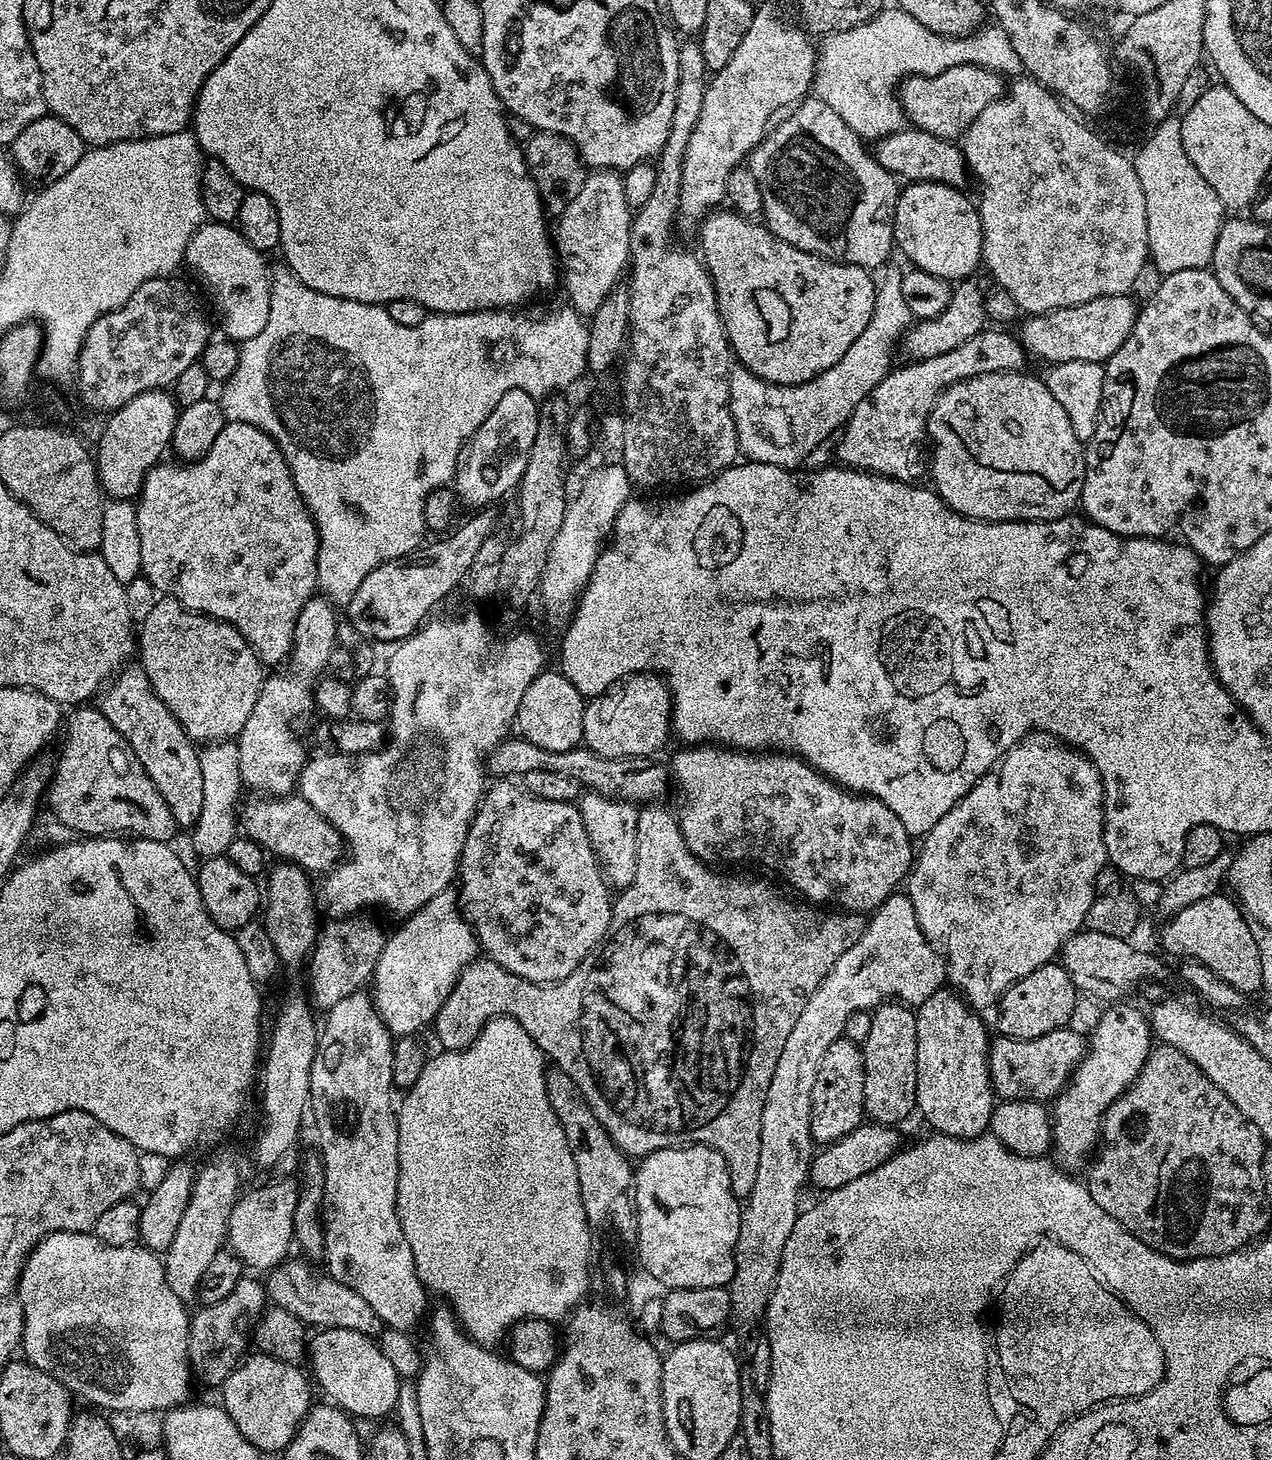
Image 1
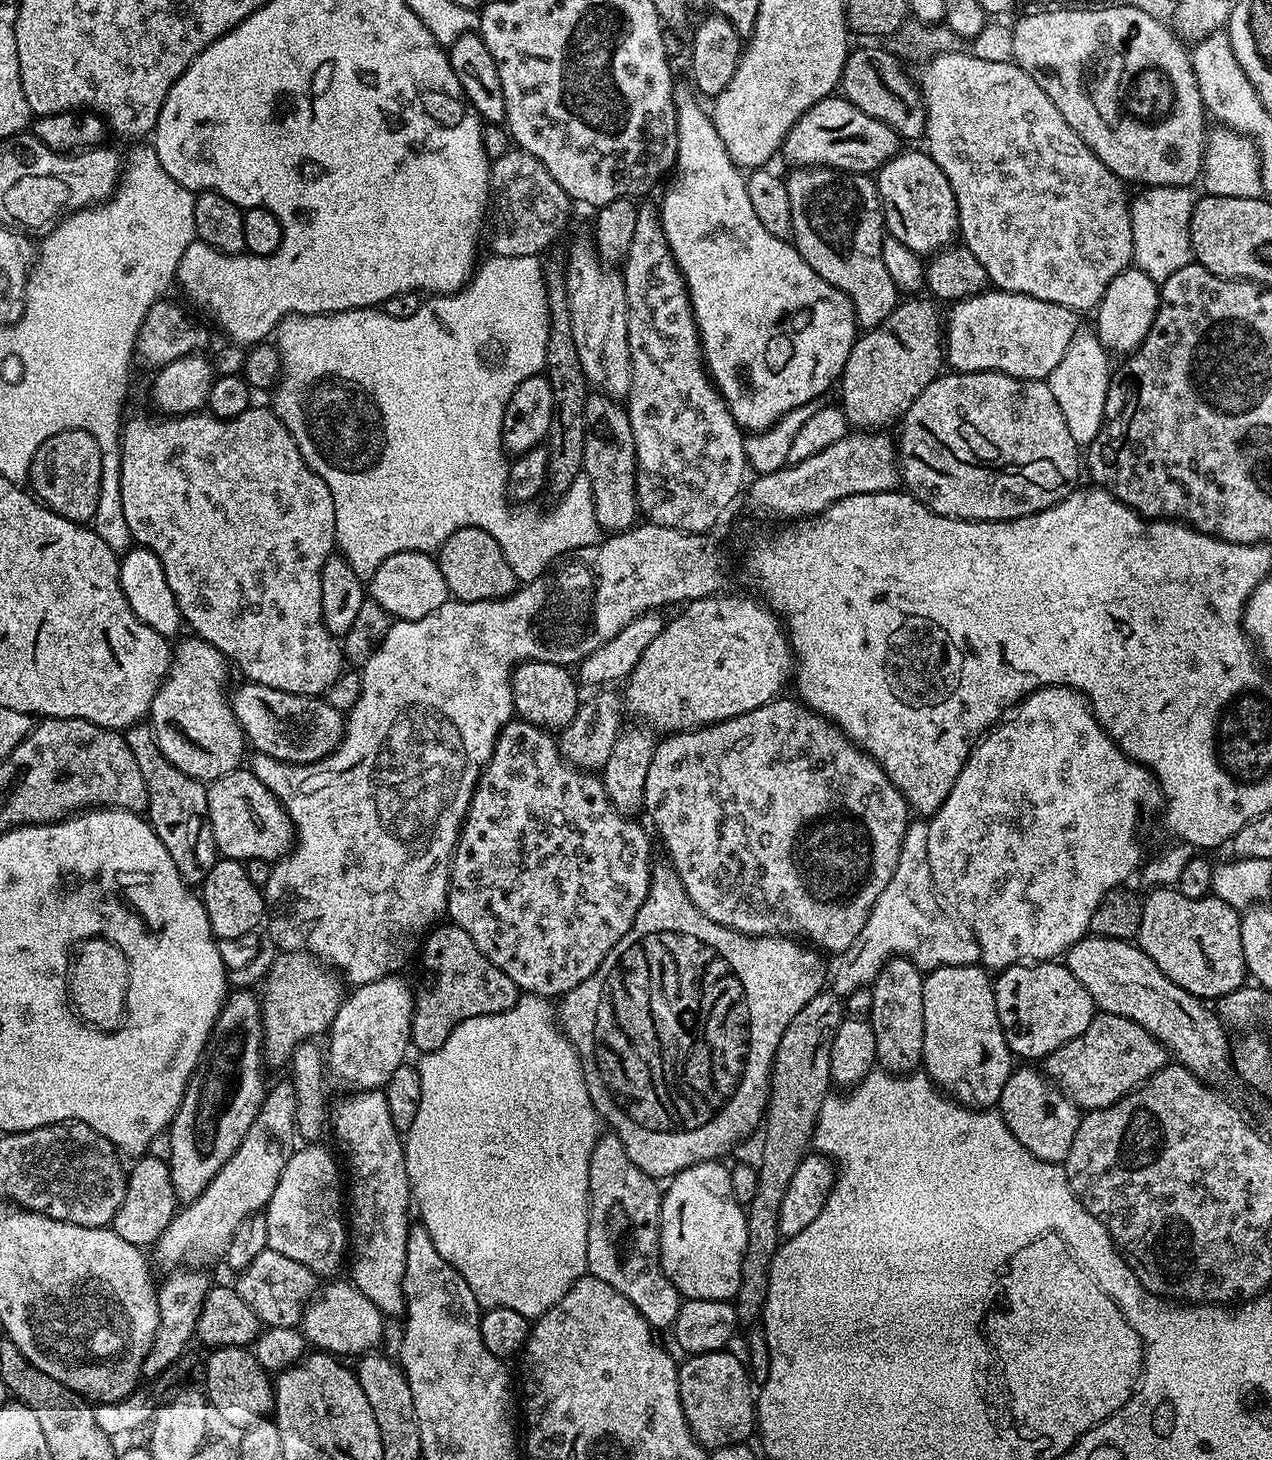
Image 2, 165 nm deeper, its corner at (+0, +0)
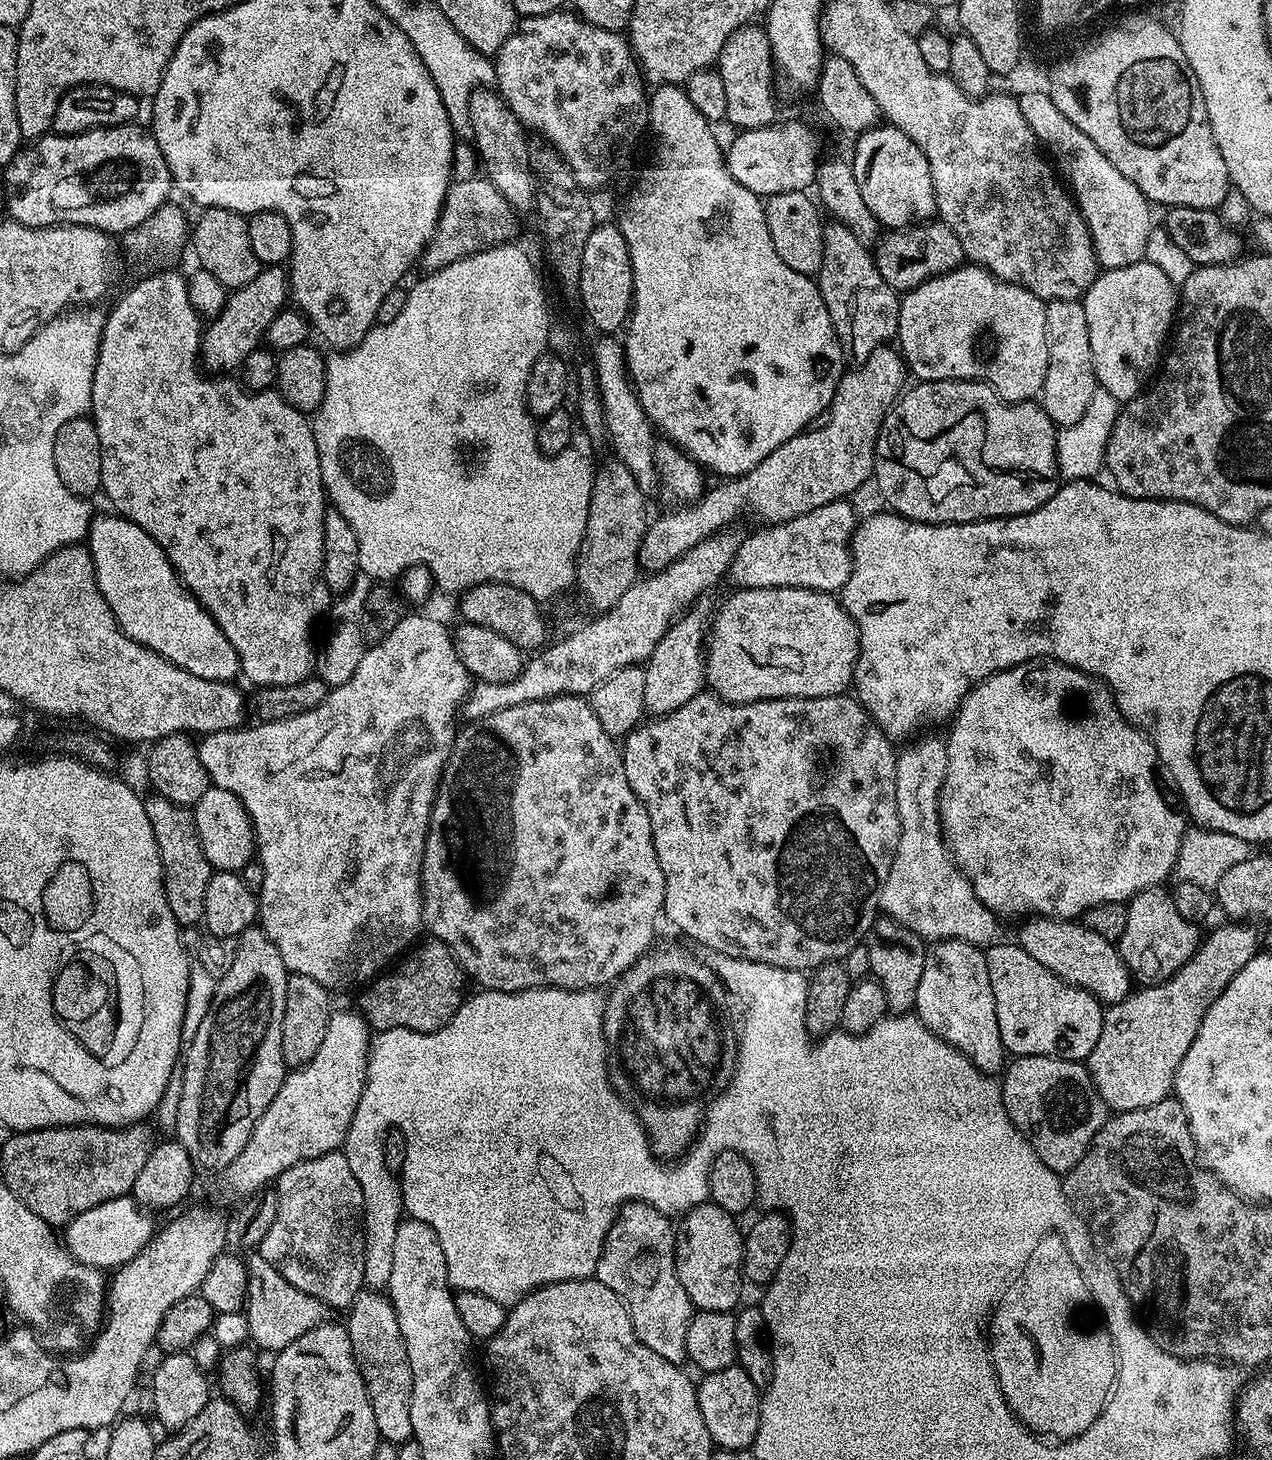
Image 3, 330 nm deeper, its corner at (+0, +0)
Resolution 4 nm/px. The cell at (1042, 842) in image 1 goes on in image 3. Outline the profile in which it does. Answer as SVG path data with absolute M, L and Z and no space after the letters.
M1043 659L1039 663L1032 662L1019 664L1013 668L1002 670L998 674L994 674L990 678L986 678L976 687L971 688L968 695L965 696L959 708L956 709L951 717L952 733L946 736L948 746L948 773L944 779L944 788L940 792L940 823L944 829L944 843L948 845L948 852L952 855L952 861L958 866L958 870L970 882L970 886L974 890L974 894L978 894L978 898L985 904L990 911L996 913L997 917L1004 916L1020 916L1019 918L1055 918L1058 920L1072 920L1073 918L1083 917L1086 910L1090 910L1094 906L1098 906L1102 902L1127 902L1133 896L1137 896L1139 892L1143 892L1146 888L1160 886L1165 883L1167 876L1173 875L1176 867L1176 859L1178 858L1178 846L1182 846L1182 838L1186 831L1185 817L1175 812L1170 805L1164 801L1164 796L1160 793L1160 788L1156 785L1156 768L1158 769L1158 757L1156 748L1152 745L1152 737L1147 732L1135 728L1129 720L1124 717L1118 710L1116 700L1112 697L1112 691L1108 689L1107 684L1103 680L1098 680L1094 676L1087 676L1084 672L1079 672L1077 668L1071 668L1065 664L1059 664L1056 660Z

